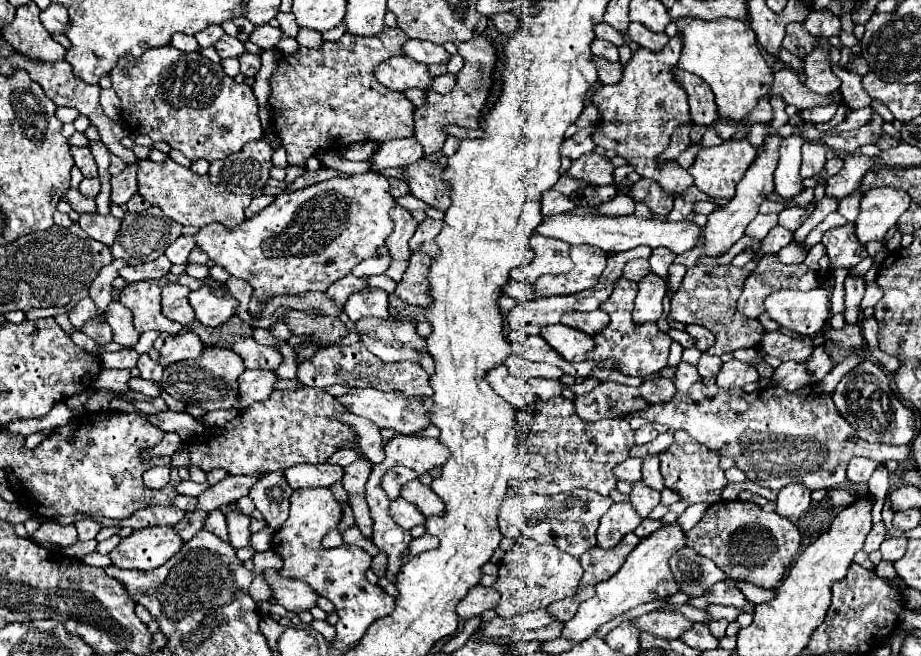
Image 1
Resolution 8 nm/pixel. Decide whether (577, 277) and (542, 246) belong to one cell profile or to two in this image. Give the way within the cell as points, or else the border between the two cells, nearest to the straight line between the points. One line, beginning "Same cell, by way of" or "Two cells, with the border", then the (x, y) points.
Two cells, with the border (532, 284), (535, 284), (539, 277), (557, 276), (571, 271), (574, 263), (570, 256), (570, 246)

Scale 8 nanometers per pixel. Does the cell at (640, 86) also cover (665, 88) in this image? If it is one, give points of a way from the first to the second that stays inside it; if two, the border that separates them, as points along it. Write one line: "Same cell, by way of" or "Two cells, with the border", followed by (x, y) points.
Same cell, by way of (653, 91)

